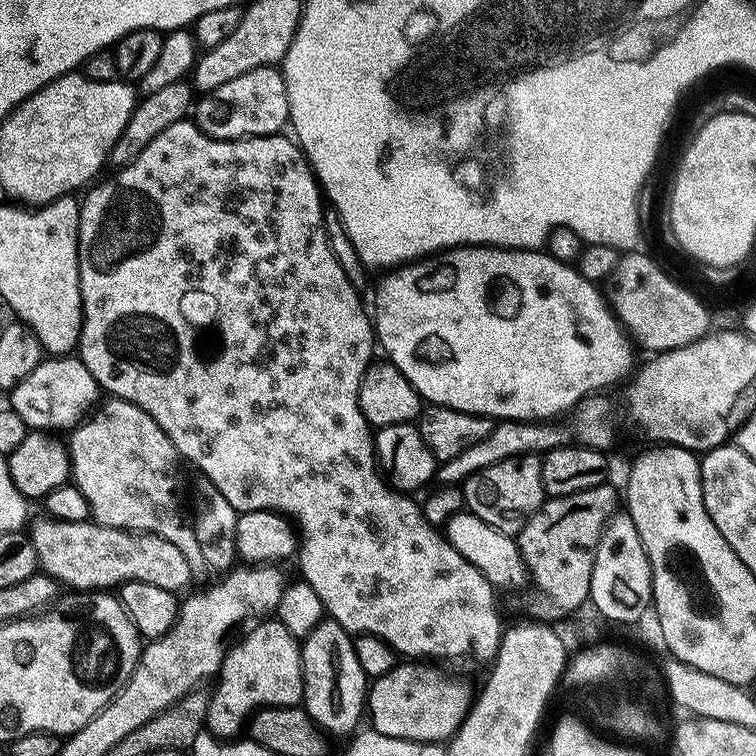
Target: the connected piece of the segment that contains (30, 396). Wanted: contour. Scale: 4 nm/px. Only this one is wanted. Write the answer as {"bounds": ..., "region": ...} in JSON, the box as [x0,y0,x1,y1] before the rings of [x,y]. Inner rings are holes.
{"bounds":[9,357,102,434],"region":[[[57,357],[45,359],[34,373],[25,378],[22,383],[9,393],[9,407],[24,422],[29,431],[46,432],[49,434],[61,434],[60,432],[73,431],[82,424],[85,418],[97,407],[99,396],[102,396],[102,386],[94,378],[92,372],[77,357]]]}

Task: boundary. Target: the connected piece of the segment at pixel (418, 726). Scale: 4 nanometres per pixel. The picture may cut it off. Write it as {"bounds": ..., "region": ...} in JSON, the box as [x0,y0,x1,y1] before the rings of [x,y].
{"bounds":[356,635,474,744],"region":[[[363,635],[356,640],[356,653],[362,663],[363,672],[369,679],[380,681],[371,685],[368,693],[367,711],[372,716],[371,727],[386,738],[415,740],[418,743],[440,744],[451,741],[452,737],[464,727],[464,720],[472,711],[474,696],[471,696],[452,676],[440,676],[439,667],[429,666],[424,662],[404,662],[401,668],[395,668],[398,654],[388,643],[374,636]]]}

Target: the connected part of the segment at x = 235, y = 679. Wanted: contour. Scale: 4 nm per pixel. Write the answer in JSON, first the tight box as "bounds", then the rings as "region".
{"bounds":[206,618,304,740],"region":[[[272,618],[267,622],[257,623],[257,628],[237,646],[236,649],[229,651],[224,659],[223,667],[220,669],[218,675],[218,682],[220,685],[216,688],[216,693],[210,696],[210,701],[208,703],[208,713],[206,715],[206,728],[207,731],[211,732],[213,736],[217,736],[219,740],[235,740],[241,735],[240,732],[245,731],[246,725],[251,721],[252,717],[260,711],[261,708],[294,708],[297,707],[303,701],[304,698],[304,653],[302,651],[301,641],[294,638],[294,634],[290,634],[290,630],[286,630],[286,626],[282,626],[279,619]]]}

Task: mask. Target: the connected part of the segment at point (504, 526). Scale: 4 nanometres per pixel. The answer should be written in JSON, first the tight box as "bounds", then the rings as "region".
{"bounds":[474,456,546,534],"region":[[[515,456],[513,460],[490,466],[475,477],[476,508],[474,515],[490,526],[509,534],[518,534],[546,502],[544,462],[540,456]]]}

